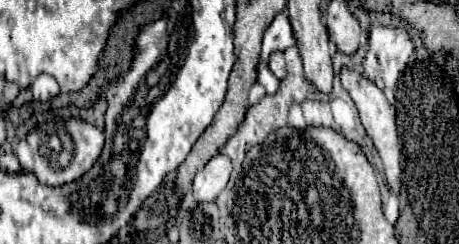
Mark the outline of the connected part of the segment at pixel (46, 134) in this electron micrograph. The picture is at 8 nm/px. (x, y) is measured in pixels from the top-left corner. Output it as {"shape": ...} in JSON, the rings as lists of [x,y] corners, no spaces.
{"shape":[[[67,120],[67,122],[51,122],[45,126],[37,126],[31,134],[27,134],[17,146],[17,158],[21,162],[21,170],[35,172],[37,180],[45,186],[61,186],[67,182],[79,180],[85,172],[89,172],[103,150],[103,130],[83,120]]]}

